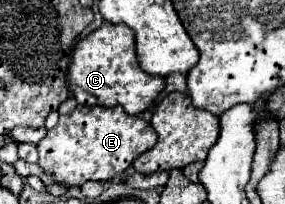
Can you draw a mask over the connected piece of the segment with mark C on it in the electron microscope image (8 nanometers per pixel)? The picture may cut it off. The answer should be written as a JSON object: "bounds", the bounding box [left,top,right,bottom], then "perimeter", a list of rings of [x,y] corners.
{"bounds":[69,22,165,116],"perimeter":[[[105,22],[101,28],[81,38],[73,50],[73,60],[69,66],[69,88],[75,100],[83,106],[123,106],[127,114],[137,116],[147,110],[159,92],[165,88],[165,78],[149,76],[141,70],[137,60],[135,32],[125,24]]]}

